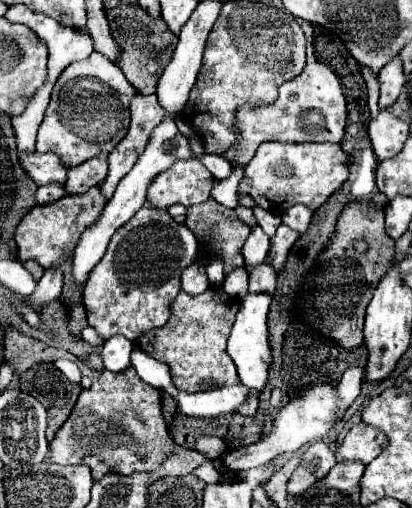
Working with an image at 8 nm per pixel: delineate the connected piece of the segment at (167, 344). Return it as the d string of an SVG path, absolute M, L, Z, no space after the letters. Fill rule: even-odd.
M221 286L209 288L199 296L179 292L175 302L171 304L169 324L153 332L145 332L135 344L155 360L169 366L173 384L181 392L203 392L205 388L201 384L217 384L219 388L235 386L239 384L239 376L233 360L227 354L227 338L231 334L237 310L239 300L235 296L225 294Z

